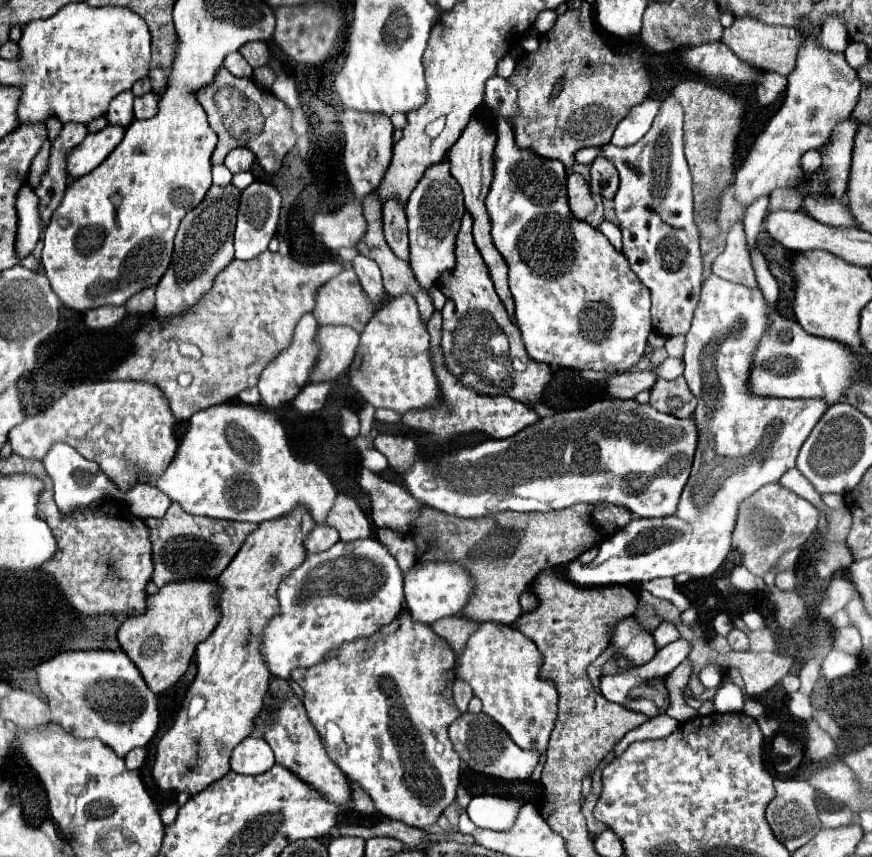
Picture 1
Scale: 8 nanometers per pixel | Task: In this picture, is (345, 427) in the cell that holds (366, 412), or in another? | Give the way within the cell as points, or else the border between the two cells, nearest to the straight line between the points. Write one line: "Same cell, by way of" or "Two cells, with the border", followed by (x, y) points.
Two cells, with the border (356, 411), (360, 423), (360, 434)

